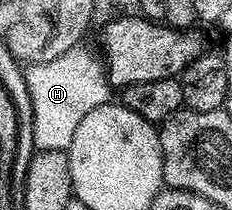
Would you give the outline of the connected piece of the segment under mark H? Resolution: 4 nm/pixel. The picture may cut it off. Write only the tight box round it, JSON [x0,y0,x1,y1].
[26,47,113,151]

